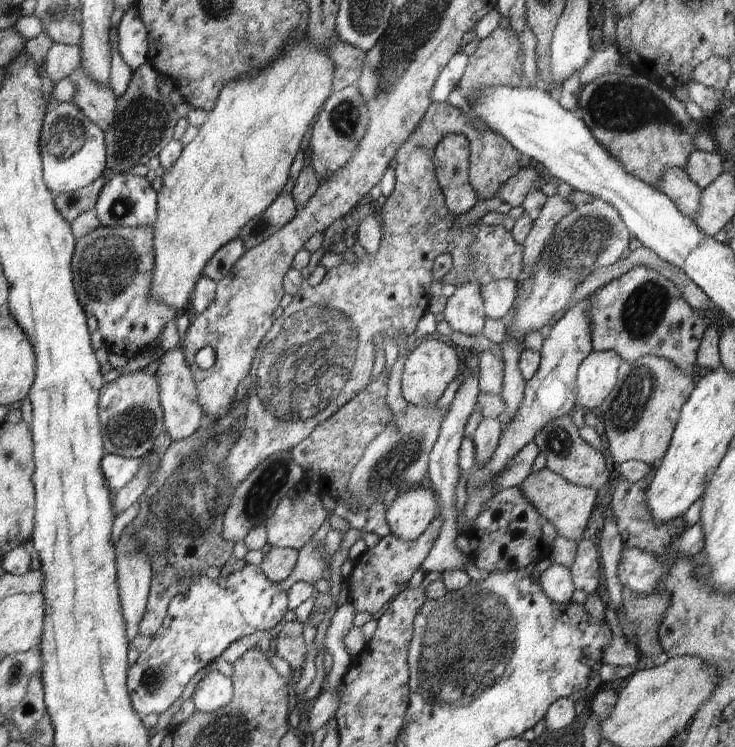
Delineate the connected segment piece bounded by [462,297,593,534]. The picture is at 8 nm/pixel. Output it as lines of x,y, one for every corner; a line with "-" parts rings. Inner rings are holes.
590,297
580,300
573,308
570,308
554,326
546,331
542,349
540,351
540,362
538,372
526,381
526,390
524,390
524,398
520,402
520,408
516,410
514,418
508,422
508,426
504,428
500,442
496,452
492,454
492,458
482,466
470,471
471,475
467,485
468,500
464,506
464,530
472,528
472,522
478,518
478,514
482,512
482,508
486,502
496,494
496,488
492,488
494,478
498,478
508,460
514,458
524,446
529,442
533,442
534,436
554,418
573,414
575,410
575,400
577,387
577,370
580,363
593,351
592,334
590,334
590,318
588,318
588,310
590,310

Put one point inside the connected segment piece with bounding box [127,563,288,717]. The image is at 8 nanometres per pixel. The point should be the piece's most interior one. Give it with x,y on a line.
199,625

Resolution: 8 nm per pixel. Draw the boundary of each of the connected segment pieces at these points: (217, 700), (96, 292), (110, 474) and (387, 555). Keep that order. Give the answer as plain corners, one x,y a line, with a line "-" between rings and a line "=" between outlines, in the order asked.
220,670
202,678
192,694
192,702
200,712
211,713
230,704
234,696
233,682
=
100,225
90,234
76,239
71,269
78,302
88,317
96,318
109,353
130,358
160,348
166,324
179,314
150,296
154,226
108,228
=
105,454
100,466
102,466
107,486
112,492
115,492
126,486
136,476
136,472
142,466
142,460
140,458
132,459
120,455
=
437,515
416,540
405,541
391,532
390,536
381,538
374,548
367,547
364,553
354,560
353,569
344,580
342,600
350,600
356,613
368,612
374,616
379,615
388,602
407,587
412,574
428,558
440,530
442,530
442,520

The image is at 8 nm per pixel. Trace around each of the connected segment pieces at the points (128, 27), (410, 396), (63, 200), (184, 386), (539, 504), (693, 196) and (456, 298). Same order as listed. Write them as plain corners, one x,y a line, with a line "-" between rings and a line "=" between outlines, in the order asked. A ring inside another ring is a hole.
136,5
126,10
118,27
118,50
122,60
135,71
148,61
147,30
=
436,338
421,340
415,350
406,357
401,381
402,397
414,406
436,405
448,384
459,376
461,369
460,358
454,345
448,345
=
100,176
84,188
54,195
53,201
64,220
72,224
82,213
95,210
98,195
104,185
104,177
=
180,344
163,352
155,376
160,384
158,395
162,405
165,430
170,434
172,441
192,436
202,426
204,414
198,402
198,392
196,392
196,384
192,380
192,372
186,364
=
550,469
532,471
522,484
519,484
524,498
544,516
548,522
554,525
558,531
557,536
564,536
568,540
579,541
586,530
586,524
590,520
592,508
597,496
597,489
592,486
578,486
568,482
559,474
=
666,168
660,184
654,186
658,192
668,196
674,206
688,218
694,218
700,212
700,198
702,189
696,182
690,180
690,176
682,168
=
468,283
456,286
454,294
447,299
444,322
454,331
467,336
482,334
487,316
480,285

